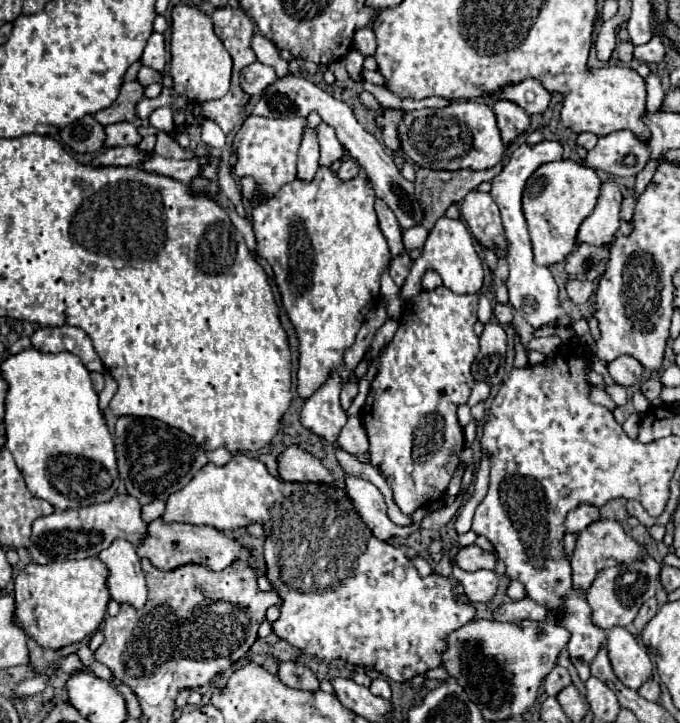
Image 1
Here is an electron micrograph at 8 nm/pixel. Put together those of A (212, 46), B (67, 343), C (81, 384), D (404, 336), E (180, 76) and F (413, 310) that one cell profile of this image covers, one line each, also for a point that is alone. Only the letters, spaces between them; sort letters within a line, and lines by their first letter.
A E
B
C
D F

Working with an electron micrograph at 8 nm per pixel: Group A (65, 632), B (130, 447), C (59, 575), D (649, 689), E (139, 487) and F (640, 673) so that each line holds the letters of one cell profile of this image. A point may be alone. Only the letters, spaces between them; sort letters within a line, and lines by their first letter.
A C
B E
D
F

